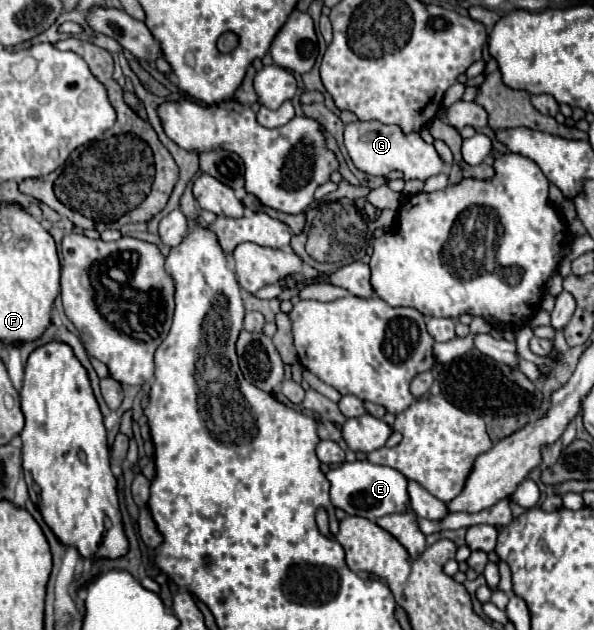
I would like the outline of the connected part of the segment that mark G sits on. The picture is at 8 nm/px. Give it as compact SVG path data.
M355 121L345 127L345 147L355 167L367 175L389 175L391 171L403 171L403 179L429 179L445 169L441 157L433 145L427 145L417 133L403 135L397 125L381 125L379 121Z

